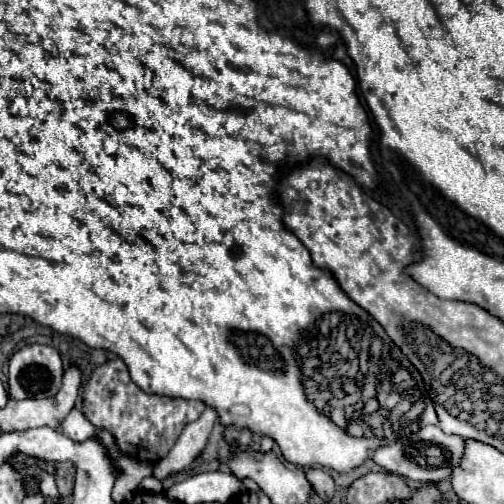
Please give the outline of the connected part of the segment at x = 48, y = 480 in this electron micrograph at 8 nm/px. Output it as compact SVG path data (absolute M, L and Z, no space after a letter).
M39 473L39 477L41 477L41 481L39 481L39 489L41 489L41 493L43 493L47 499L57 499L59 493L57 493L57 485L55 485L53 475Z

